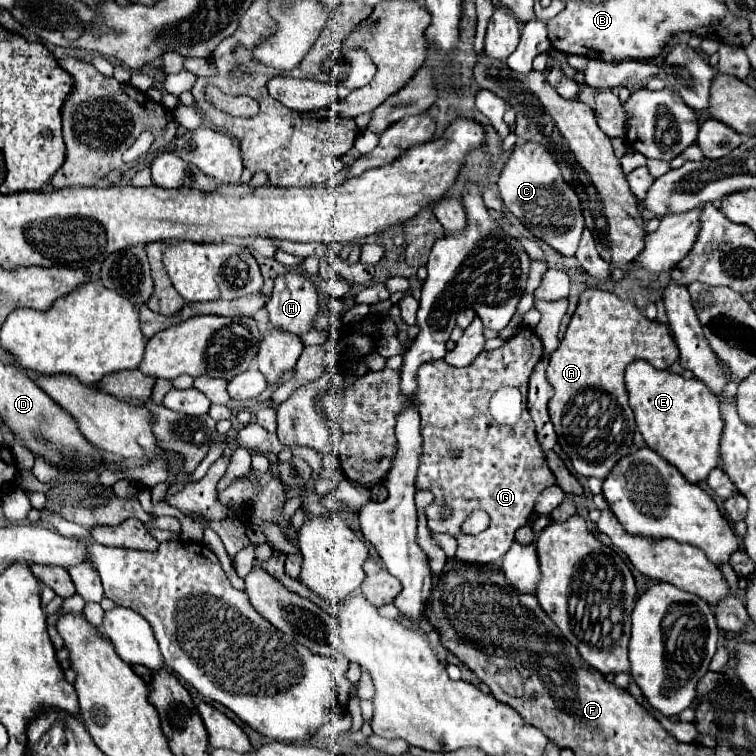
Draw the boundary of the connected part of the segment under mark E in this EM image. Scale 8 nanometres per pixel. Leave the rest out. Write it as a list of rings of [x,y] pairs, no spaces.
[[[635,360],[625,370],[629,406],[647,446],[671,462],[691,484],[707,480],[719,462],[719,440],[723,420],[719,400],[697,378],[685,380],[669,370],[657,370],[645,360]]]

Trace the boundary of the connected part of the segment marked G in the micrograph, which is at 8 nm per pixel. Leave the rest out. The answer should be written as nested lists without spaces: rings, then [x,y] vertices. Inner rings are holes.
[[[521,328],[501,348],[495,348],[491,352],[481,352],[465,368],[455,368],[455,366],[449,366],[445,360],[439,360],[439,362],[429,362],[429,364],[421,366],[421,370],[417,370],[417,394],[414,397],[414,403],[417,410],[421,410],[423,452],[421,452],[421,462],[419,462],[419,470],[417,470],[417,478],[415,478],[415,488],[433,492],[435,502],[425,508],[427,528],[431,532],[447,532],[457,538],[457,542],[459,542],[457,560],[459,562],[497,564],[505,556],[509,546],[513,544],[515,530],[527,524],[541,490],[555,484],[555,476],[549,470],[545,454],[535,438],[535,424],[533,424],[529,412],[523,412],[523,416],[511,426],[495,422],[495,418],[489,414],[489,398],[499,388],[517,386],[517,388],[523,388],[523,396],[527,394],[529,376],[531,376],[535,364],[541,360],[541,356],[543,356],[541,340],[535,336],[535,332]],[[451,450],[459,450],[461,456],[457,460],[451,460],[449,458]],[[443,504],[449,504],[453,510],[453,514],[449,518],[439,518],[439,510]],[[477,508],[485,510],[491,516],[489,528],[477,536],[461,534],[463,520]]]

